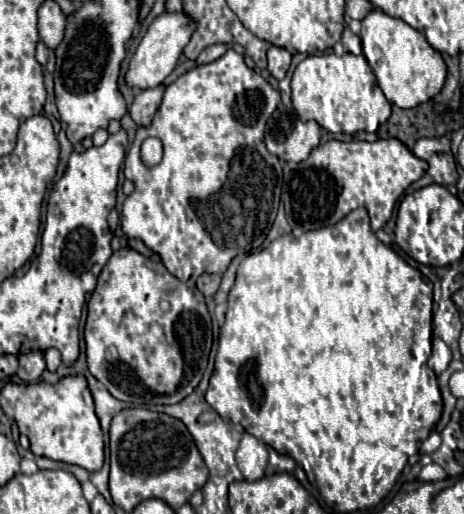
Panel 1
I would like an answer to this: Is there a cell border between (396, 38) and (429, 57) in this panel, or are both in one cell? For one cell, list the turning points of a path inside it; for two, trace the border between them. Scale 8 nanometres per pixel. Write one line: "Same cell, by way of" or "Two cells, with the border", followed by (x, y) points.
Same cell, by way of (412, 61)

